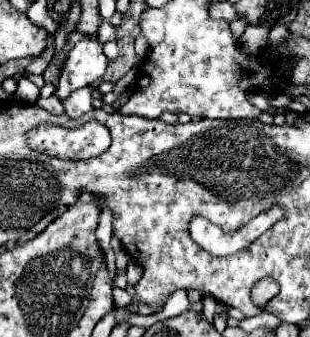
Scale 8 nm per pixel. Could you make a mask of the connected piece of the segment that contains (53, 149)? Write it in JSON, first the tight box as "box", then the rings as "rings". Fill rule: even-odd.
{"box":[27,122,111,160],"rings":[[[87,122],[77,130],[43,124],[31,130],[27,138],[35,150],[69,160],[87,160],[99,156],[111,144],[109,130],[99,122]]]}

